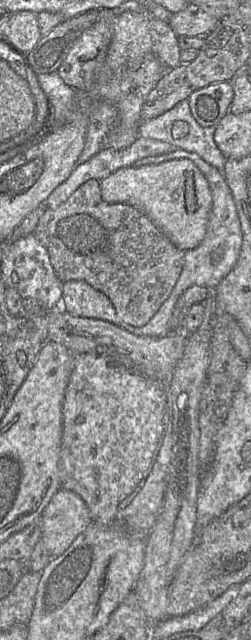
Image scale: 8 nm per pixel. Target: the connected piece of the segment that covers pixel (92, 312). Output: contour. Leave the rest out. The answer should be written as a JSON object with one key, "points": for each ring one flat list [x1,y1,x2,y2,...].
{"points":[[71,280,64,283,61,302,58,302,55,308,57,310,63,308,65,312,78,317,102,320,114,325,118,323,130,333,133,332,133,328,138,329,138,327,127,324,118,316,111,300,104,293,94,289,84,281]]}

